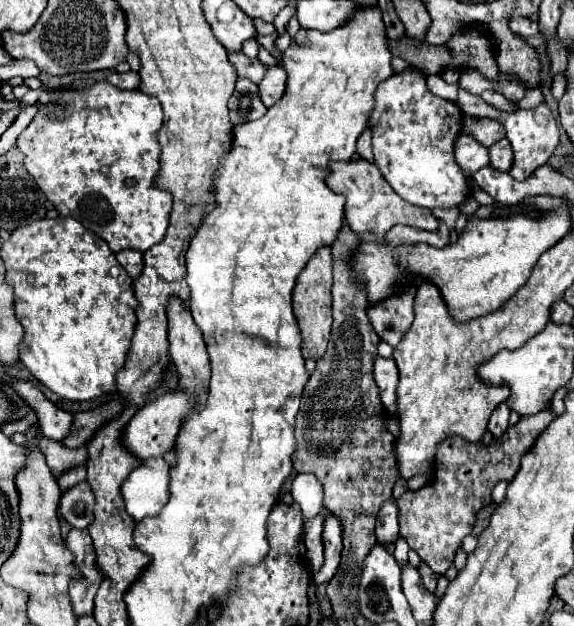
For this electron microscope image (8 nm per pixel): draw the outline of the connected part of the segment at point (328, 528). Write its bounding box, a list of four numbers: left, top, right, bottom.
[314,513,342,583]

